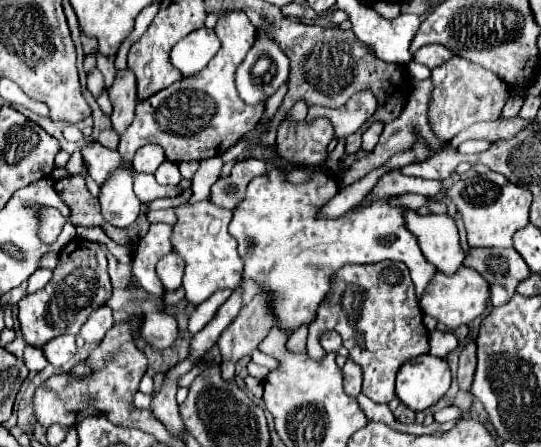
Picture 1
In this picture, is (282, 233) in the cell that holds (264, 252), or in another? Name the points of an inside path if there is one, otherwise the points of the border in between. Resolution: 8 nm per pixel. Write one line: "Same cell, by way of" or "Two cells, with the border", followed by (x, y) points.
Same cell, by way of (274, 245)

